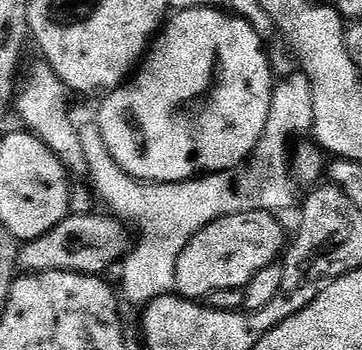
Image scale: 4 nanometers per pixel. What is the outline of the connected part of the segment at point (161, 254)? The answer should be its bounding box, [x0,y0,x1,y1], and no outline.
[80,51,314,306]

